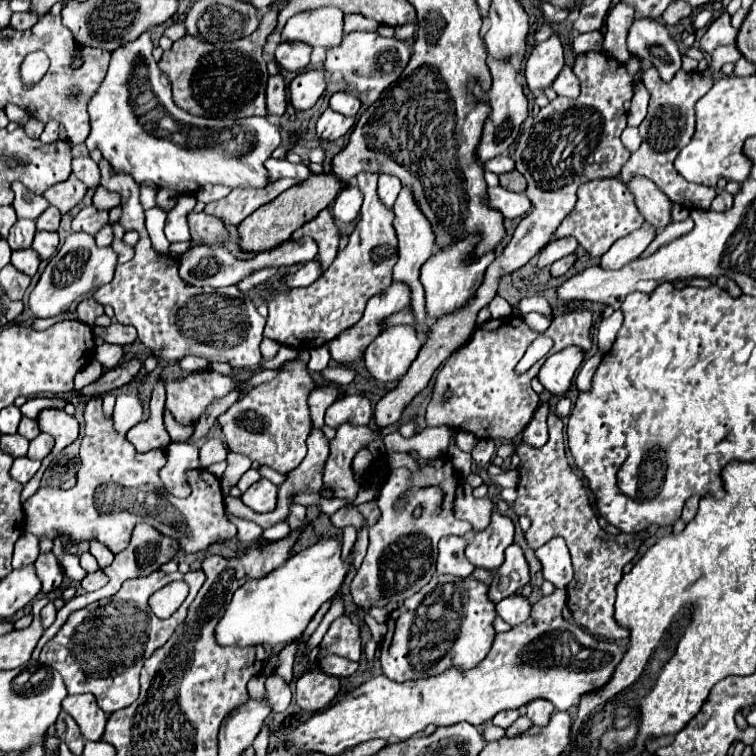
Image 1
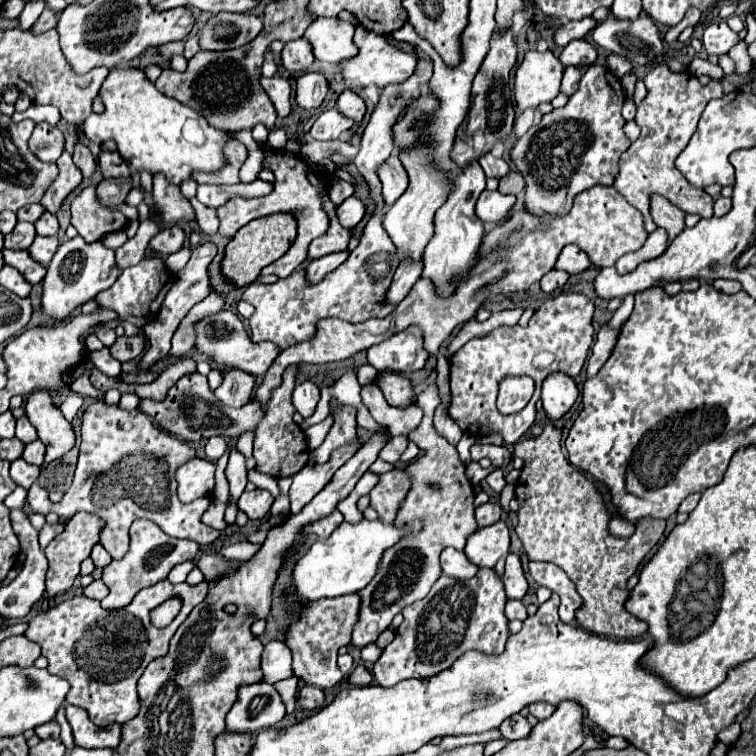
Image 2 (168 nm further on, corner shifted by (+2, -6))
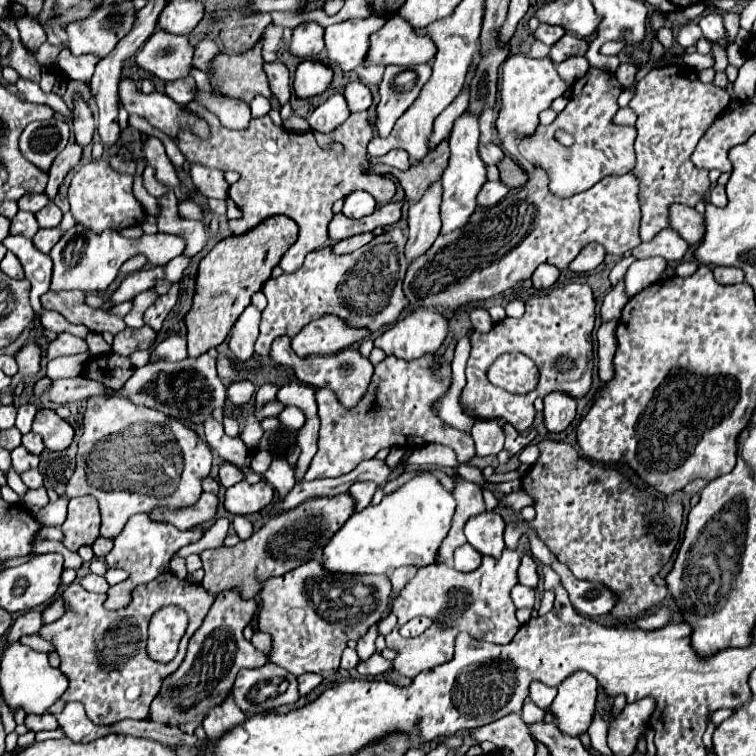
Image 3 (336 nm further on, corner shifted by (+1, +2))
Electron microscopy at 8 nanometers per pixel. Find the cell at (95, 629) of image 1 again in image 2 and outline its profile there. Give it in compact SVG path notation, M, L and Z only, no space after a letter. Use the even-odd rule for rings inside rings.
M162 580L150 588L140 590L132 604L116 612L104 610L98 600L74 596L32 618L30 628L24 636L42 648L42 656L46 656L50 662L48 670L70 682L70 692L66 696L68 704L84 708L96 726L104 728L114 722L126 724L128 720L138 716L140 710L136 682L142 676L144 668L152 660L166 656L170 638L194 610L194 606L198 606L206 598L206 592L206 582L190 586L186 582L172 584L168 580ZM172 596L182 600L182 608L170 626L156 628L150 622L150 612Z

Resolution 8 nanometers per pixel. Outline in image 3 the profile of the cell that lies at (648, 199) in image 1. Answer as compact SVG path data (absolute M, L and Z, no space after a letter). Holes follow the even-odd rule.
M671 204L669 224L685 242L693 246L703 238L703 216L691 206Z

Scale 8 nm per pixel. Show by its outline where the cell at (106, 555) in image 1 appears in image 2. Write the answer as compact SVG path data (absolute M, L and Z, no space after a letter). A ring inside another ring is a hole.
M96 544L96 546L94 546L94 550L92 550L90 558L94 560L94 564L96 564L98 568L106 568L106 566L112 562L110 554L104 550L104 546L102 546L102 544Z

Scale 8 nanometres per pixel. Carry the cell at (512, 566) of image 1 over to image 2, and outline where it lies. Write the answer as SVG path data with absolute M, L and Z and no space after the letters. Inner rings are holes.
M508 554L506 558L506 572L504 572L504 588L510 600L522 600L528 592L528 582L516 554Z

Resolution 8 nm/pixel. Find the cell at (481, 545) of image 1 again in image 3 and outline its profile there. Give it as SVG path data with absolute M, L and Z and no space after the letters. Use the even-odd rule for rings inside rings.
M483 512L479 516L473 516L465 524L465 536L467 542L481 554L499 558L505 544L503 544L503 534L505 534L505 522L497 512Z

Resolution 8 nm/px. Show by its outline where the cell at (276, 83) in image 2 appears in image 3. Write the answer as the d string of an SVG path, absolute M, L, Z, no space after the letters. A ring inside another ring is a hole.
M271 62L265 64L265 74L269 78L269 86L273 96L279 100L279 104L287 104L291 98L291 76L283 62Z

